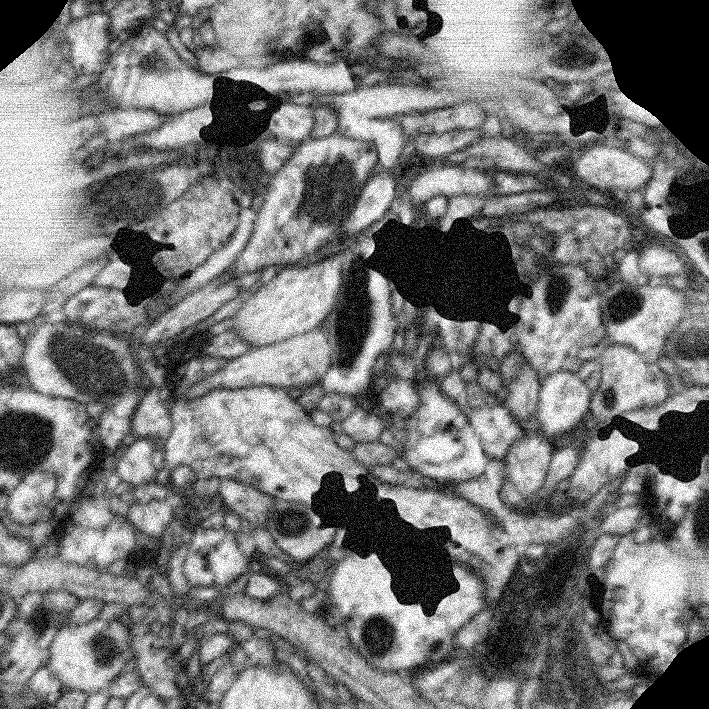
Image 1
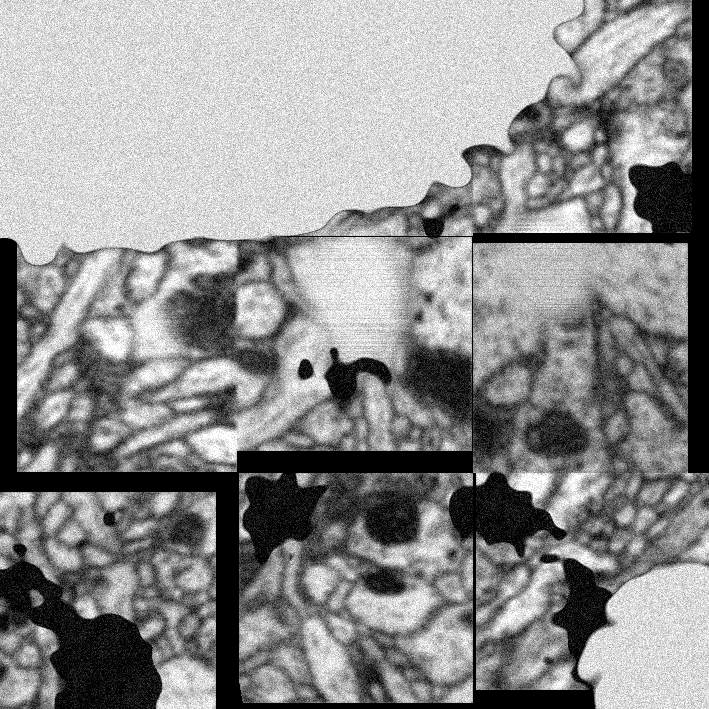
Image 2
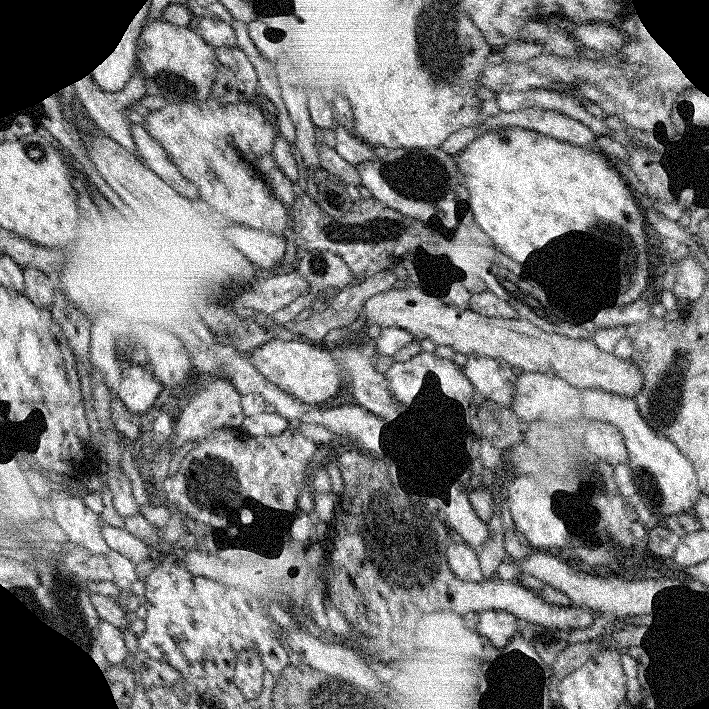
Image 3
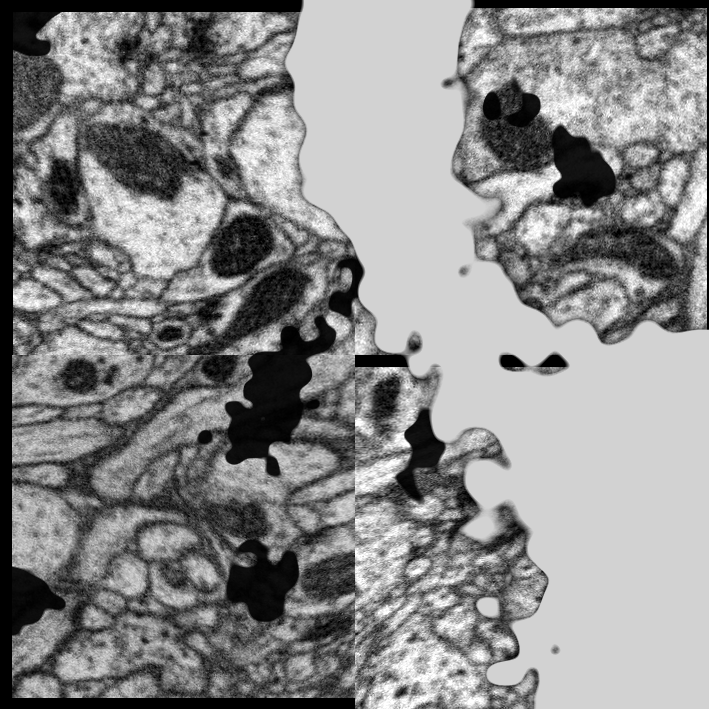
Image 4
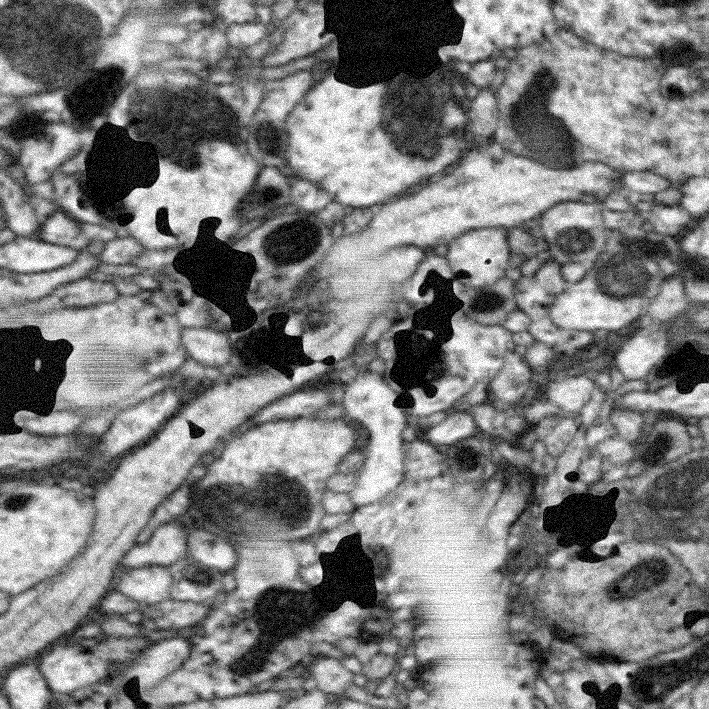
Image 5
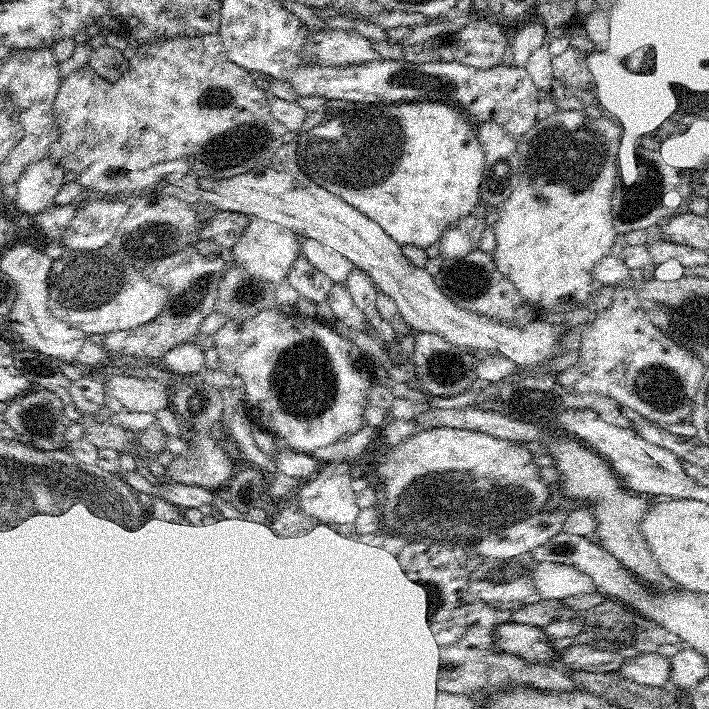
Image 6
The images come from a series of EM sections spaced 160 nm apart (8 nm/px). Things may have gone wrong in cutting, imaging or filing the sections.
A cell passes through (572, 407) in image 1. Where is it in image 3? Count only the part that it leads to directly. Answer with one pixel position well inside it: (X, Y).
(606, 442)

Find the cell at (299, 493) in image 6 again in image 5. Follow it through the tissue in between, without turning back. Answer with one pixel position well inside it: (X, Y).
(369, 399)

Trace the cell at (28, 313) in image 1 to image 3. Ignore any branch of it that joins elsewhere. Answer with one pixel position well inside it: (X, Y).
(139, 389)

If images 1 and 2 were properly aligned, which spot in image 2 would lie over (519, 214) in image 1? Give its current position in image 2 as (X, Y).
(119, 460)

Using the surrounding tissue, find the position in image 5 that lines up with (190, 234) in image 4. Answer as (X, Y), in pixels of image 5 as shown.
(203, 190)

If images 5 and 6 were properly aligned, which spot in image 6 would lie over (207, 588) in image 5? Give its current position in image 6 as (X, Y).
(493, 584)

